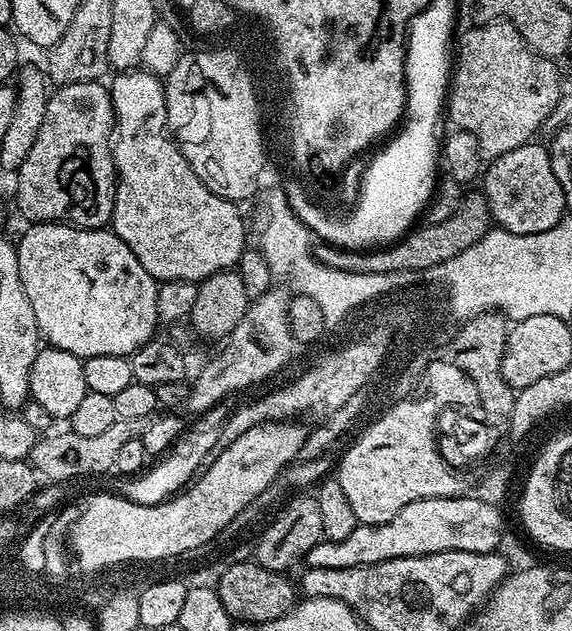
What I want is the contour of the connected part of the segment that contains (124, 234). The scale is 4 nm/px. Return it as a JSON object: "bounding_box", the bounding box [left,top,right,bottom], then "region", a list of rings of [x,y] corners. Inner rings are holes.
{"bounding_box":[108,68,248,283],"region":[[[141,68],[123,70],[113,77],[114,83],[108,86],[116,127],[116,137],[112,142],[116,175],[113,233],[124,240],[128,248],[132,248],[132,256],[136,256],[136,260],[140,260],[140,264],[144,264],[146,271],[159,283],[172,280],[199,283],[216,272],[237,267],[243,250],[248,246],[246,226],[238,211],[241,209],[226,198],[216,196],[206,187],[204,180],[192,172],[192,164],[188,164],[173,137],[165,133],[158,134],[167,129],[163,79]]]}

